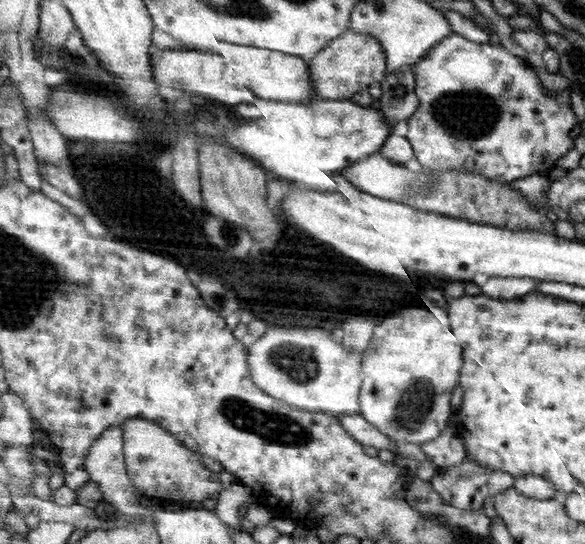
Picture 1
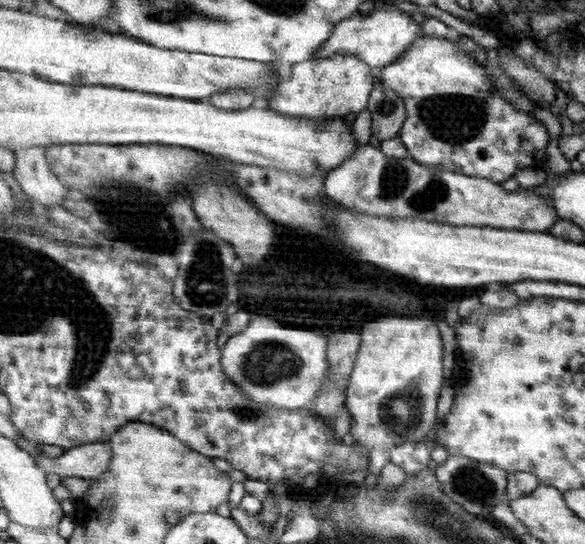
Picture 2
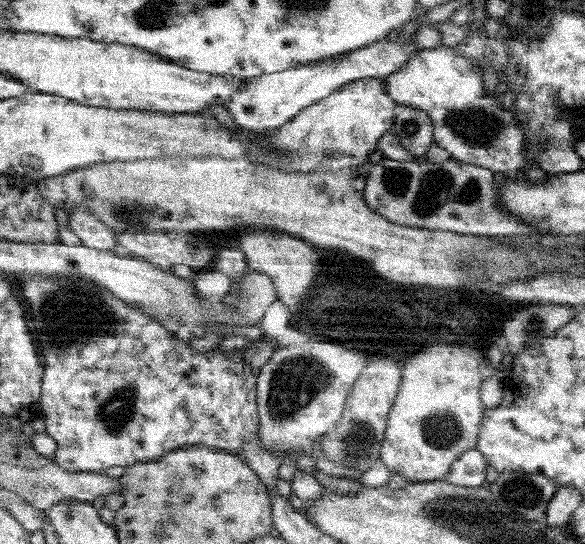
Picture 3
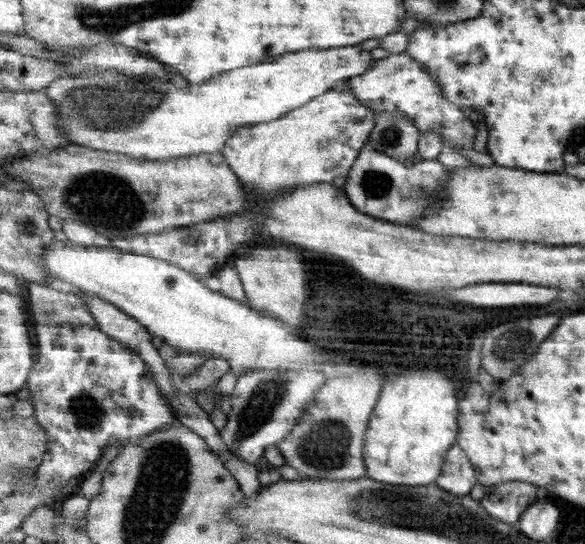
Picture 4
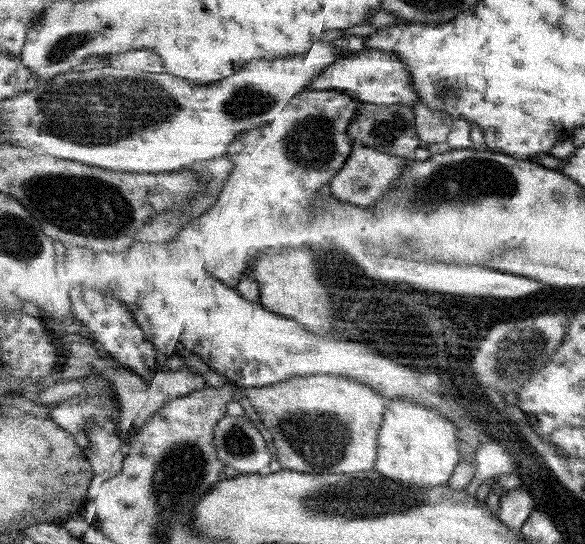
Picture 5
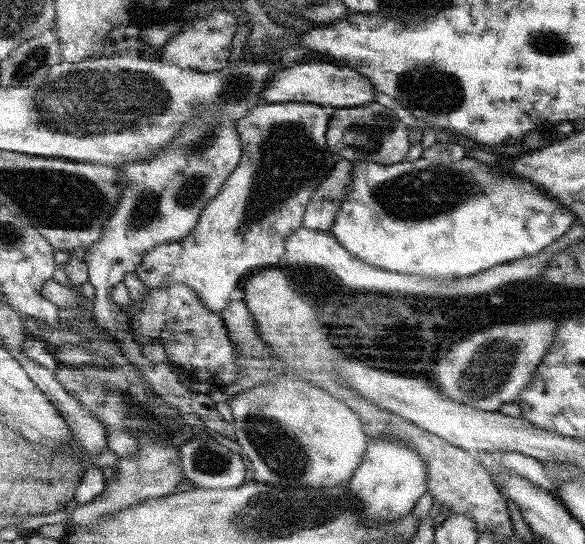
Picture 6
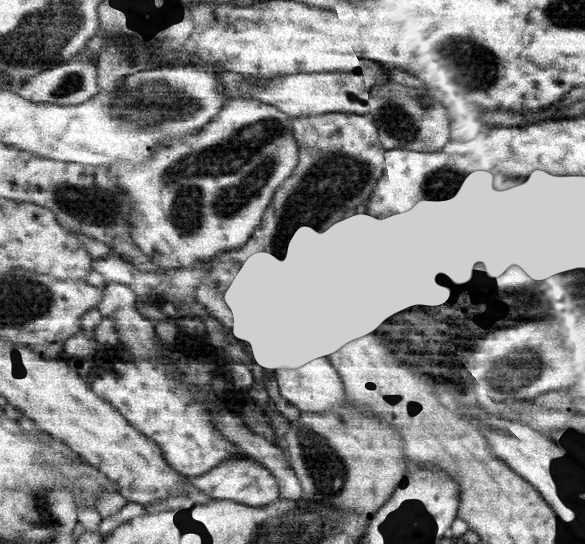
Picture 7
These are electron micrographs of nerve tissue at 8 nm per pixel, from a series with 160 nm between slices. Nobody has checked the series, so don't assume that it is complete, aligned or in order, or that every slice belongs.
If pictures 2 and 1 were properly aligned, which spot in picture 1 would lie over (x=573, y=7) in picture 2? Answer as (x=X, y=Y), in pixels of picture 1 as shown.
(x=583, y=6)

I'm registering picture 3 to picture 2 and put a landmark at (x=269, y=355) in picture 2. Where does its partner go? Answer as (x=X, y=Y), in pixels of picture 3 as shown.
(x=310, y=371)

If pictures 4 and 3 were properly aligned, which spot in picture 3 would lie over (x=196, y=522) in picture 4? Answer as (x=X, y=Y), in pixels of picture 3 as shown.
(x=219, y=526)

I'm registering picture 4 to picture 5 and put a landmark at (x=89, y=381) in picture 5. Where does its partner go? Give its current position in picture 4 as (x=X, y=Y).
(x=86, y=373)

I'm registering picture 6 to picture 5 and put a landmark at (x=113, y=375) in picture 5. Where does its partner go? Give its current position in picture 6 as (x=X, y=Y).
(x=98, y=371)

